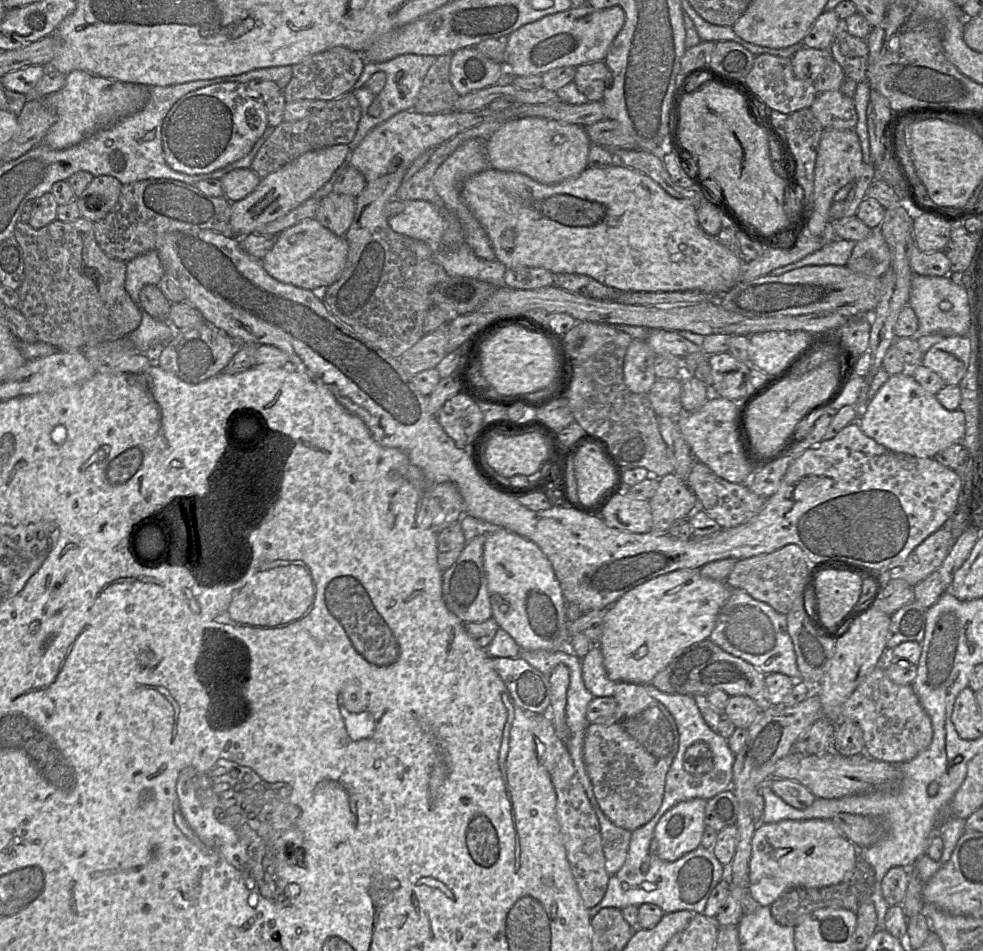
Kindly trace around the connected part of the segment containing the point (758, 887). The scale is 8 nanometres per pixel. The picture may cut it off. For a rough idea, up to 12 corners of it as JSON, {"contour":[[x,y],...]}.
{"contour":[[831,820],[759,823],[749,894],[838,884],[858,850]]}

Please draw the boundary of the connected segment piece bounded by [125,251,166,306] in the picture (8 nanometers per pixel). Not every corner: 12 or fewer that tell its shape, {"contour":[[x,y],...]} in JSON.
{"contour":[[156,251],[126,262],[125,289],[140,305],[141,289],[166,272]]}

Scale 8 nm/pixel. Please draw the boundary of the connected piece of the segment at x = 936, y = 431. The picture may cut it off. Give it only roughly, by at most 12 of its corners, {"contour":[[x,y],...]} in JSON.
{"contour":[[910,371],[889,376],[857,419],[918,458],[962,444],[965,417]]}

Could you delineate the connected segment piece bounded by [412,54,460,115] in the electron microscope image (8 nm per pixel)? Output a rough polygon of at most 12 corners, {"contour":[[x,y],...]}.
{"contour":[[451,54],[436,56],[413,111],[454,111],[459,94],[450,81]]}

